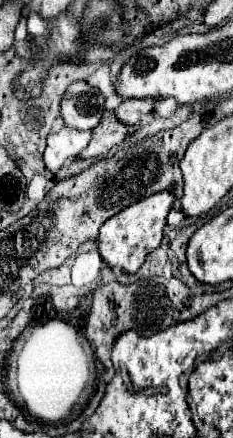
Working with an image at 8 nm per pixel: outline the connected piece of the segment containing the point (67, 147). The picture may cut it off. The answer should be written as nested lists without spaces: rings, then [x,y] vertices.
[[[60,127],[58,131],[48,135],[48,147],[44,151],[44,163],[46,169],[56,175],[60,167],[72,165],[82,149],[88,147],[92,133],[90,131],[68,131],[66,127]]]

